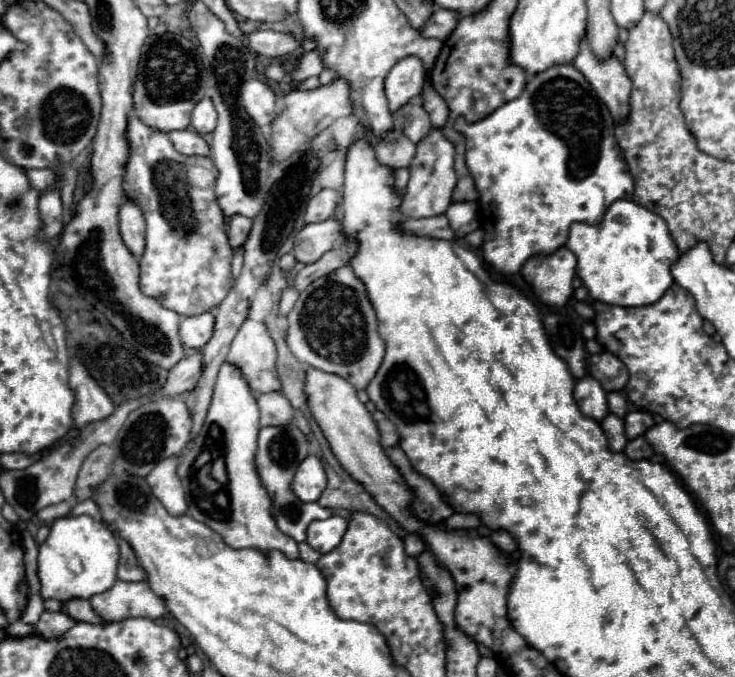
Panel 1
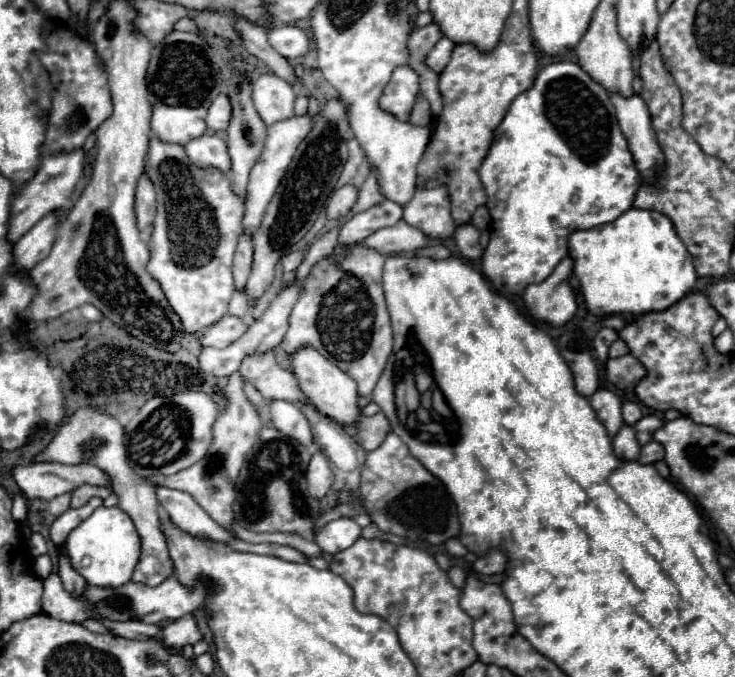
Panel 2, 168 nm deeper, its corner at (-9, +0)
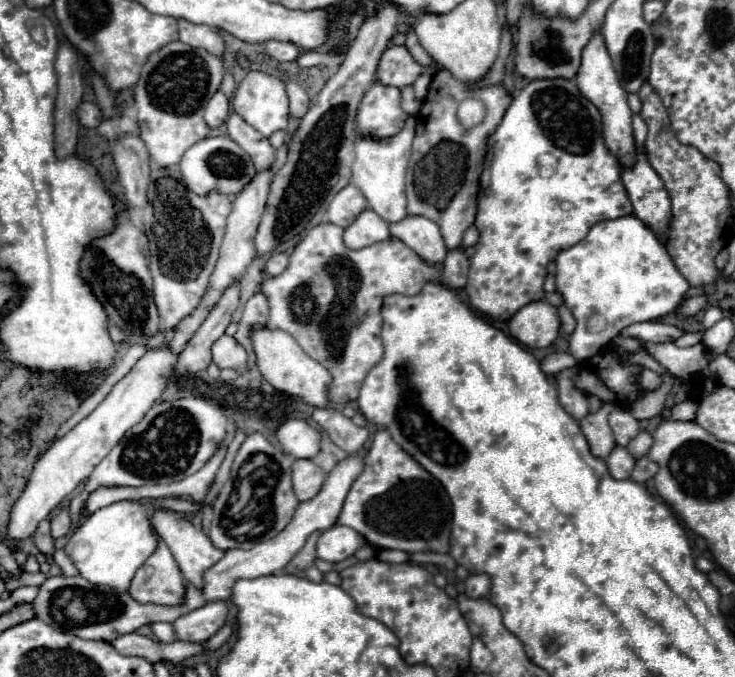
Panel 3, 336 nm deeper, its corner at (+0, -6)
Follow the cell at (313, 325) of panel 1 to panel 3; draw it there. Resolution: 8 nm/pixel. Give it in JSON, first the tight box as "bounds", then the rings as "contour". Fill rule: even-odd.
{"bounds":[261,222,441,404],"contour":[[[321,222],[313,226],[305,238],[295,246],[289,266],[279,274],[263,280],[261,292],[267,296],[269,302],[269,322],[267,328],[281,328],[289,332],[297,344],[319,364],[323,364],[331,374],[329,384],[329,402],[333,404],[347,404],[357,400],[359,388],[369,374],[369,370],[381,360],[383,346],[381,346],[381,304],[383,298],[389,294],[403,294],[415,296],[427,282],[439,282],[441,272],[437,266],[427,264],[421,260],[409,246],[401,240],[391,238],[385,242],[377,242],[373,246],[351,250],[343,242],[343,228],[331,222]],[[291,306],[299,306],[299,312],[293,312]]]}

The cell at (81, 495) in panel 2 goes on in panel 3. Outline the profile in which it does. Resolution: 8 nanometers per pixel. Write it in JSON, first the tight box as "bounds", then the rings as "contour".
{"bounds":[51,508,71,538],"contour":[[[63,508],[57,516],[51,518],[51,536],[53,538],[61,538],[65,534],[69,534],[71,530],[71,518],[69,518],[69,510]]]}

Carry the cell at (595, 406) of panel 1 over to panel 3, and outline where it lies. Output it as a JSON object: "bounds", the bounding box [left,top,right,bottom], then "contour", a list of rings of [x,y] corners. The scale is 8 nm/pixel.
{"bounds":[579,402,615,458],"contour":[[[605,402],[603,408],[595,414],[589,414],[585,416],[579,426],[589,442],[589,448],[591,448],[591,454],[597,456],[597,458],[607,458],[609,452],[615,448],[615,440],[613,440],[613,432],[609,428],[609,422],[607,422],[607,414],[615,408],[615,404],[611,402]]]}

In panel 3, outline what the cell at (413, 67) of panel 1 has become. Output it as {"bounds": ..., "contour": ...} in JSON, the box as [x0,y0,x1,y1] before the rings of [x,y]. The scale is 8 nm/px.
{"bounds":[355,82,409,140],"contour":[[[375,82],[359,104],[355,134],[371,136],[373,140],[385,140],[399,134],[409,116],[403,112],[399,100],[399,88]]]}

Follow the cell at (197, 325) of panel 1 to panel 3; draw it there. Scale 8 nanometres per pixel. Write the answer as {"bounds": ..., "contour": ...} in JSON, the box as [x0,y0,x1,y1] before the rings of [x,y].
{"bounds":[213,334,247,370],"contour":[[[223,334],[217,344],[213,344],[213,364],[233,370],[245,370],[247,368],[247,352],[245,348],[233,338]]]}

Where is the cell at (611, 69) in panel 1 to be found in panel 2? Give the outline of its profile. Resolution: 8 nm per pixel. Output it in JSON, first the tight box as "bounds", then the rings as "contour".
{"bounds":[610,92,662,180],"contour":[[[618,92],[610,94],[610,102],[616,108],[618,124],[622,128],[622,134],[628,140],[636,166],[638,166],[642,178],[646,180],[646,178],[650,178],[650,174],[654,174],[654,166],[658,166],[658,162],[662,162],[662,150],[654,138],[646,102],[638,94],[622,96]]]}

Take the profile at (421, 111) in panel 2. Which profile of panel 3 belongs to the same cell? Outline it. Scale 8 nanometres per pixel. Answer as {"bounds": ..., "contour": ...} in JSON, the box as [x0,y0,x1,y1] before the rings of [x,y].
{"bounds":[401,86,421,116],"contour":[[[413,86],[401,88],[401,108],[403,108],[407,114],[417,116],[417,112],[419,112],[419,108],[421,108],[421,102],[415,100],[415,96],[413,96]]]}

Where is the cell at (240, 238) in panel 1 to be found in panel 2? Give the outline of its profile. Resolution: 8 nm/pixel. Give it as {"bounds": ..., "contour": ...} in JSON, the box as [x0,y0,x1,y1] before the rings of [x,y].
{"bounds":[234,232,252,290],"contour":[[[248,232],[240,234],[238,240],[238,248],[236,248],[236,256],[234,256],[234,284],[238,290],[244,290],[246,286],[246,278],[250,274],[250,266],[252,266],[252,236]]]}

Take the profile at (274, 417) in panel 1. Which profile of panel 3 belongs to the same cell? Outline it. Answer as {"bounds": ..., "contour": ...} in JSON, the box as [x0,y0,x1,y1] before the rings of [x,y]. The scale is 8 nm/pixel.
{"bounds":[277,420,321,458],"contour":[[[285,420],[277,428],[281,448],[295,458],[315,458],[321,448],[321,434],[305,420]]]}

